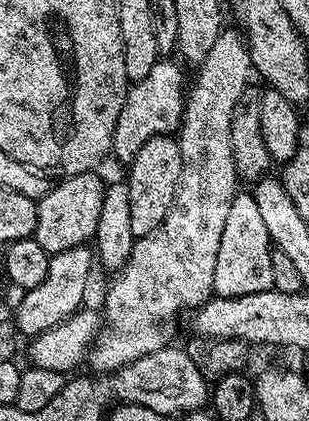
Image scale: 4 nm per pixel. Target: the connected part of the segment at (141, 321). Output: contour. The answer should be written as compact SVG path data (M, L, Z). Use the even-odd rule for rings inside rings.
M224 30L219 33L213 50L205 56L205 62L197 65L199 72L195 76L195 85L190 85L183 106L183 122L177 129L177 139L181 150L181 174L179 189L175 191L175 201L167 217L157 230L148 236L136 239L133 250L123 267L114 273L115 281L107 292L101 307L101 327L95 343L91 345L89 364L96 373L113 373L126 364L153 354L172 343L171 335L175 332L175 319L182 312L194 313L196 308L212 299L213 270L217 266L217 249L221 246L221 230L225 230L225 221L229 206L241 181L233 162L233 142L231 141L231 116L239 99L248 91L247 79L253 76L251 55L246 39L238 31Z

